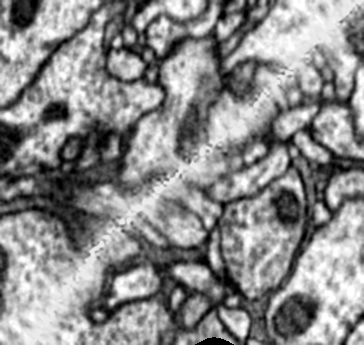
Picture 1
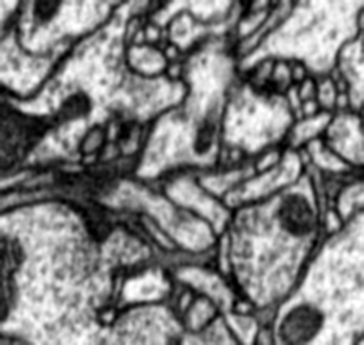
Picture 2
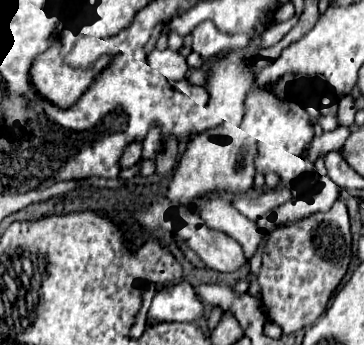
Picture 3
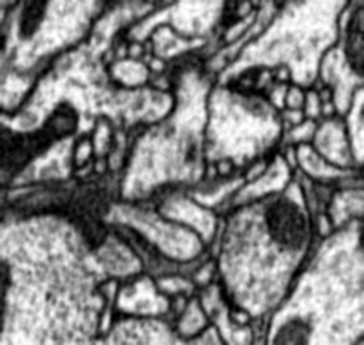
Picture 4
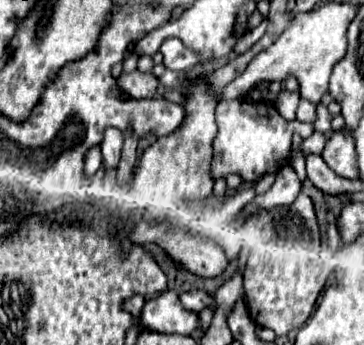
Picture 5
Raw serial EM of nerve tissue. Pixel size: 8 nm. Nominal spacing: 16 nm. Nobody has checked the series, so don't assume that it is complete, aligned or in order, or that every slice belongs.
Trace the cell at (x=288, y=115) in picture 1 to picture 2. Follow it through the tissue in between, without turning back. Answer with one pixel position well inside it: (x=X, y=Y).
(x=301, y=132)

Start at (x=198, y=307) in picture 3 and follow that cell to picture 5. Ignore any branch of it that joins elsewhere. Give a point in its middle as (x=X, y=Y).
(x=164, y=314)

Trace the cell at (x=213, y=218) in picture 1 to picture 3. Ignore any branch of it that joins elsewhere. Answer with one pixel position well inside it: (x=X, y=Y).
(x=217, y=211)

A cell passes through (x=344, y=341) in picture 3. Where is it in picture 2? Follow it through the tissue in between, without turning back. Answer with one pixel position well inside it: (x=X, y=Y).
(x=344, y=294)

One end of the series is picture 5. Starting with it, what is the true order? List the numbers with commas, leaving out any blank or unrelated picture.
5, 4, 3, 2, 1

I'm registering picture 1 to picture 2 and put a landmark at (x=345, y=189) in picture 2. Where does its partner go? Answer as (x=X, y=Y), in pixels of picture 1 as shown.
(x=334, y=180)

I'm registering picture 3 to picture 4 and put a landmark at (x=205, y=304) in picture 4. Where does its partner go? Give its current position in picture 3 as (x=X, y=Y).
(x=240, y=314)

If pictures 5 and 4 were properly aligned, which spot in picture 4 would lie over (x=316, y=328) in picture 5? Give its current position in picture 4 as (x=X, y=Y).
(x=291, y=310)

